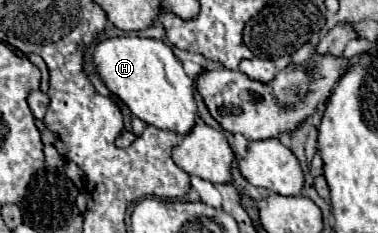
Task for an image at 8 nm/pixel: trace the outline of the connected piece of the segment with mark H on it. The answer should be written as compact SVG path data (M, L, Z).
M117 36L95 44L93 48L95 74L105 82L109 92L117 96L133 116L163 130L173 130L185 136L197 118L197 106L193 98L193 80L185 74L181 62L171 48L153 38Z

